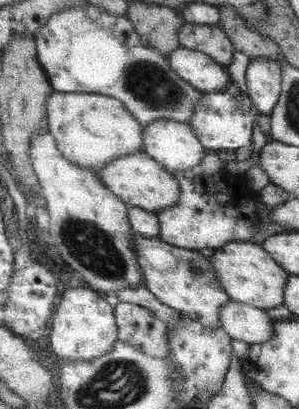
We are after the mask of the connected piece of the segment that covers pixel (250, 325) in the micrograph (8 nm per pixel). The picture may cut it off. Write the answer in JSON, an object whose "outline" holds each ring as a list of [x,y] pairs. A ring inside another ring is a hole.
{"outline":[[[228,301],[220,310],[221,328],[228,332],[232,339],[239,339],[246,344],[264,343],[274,335],[273,321],[267,310],[256,308],[236,301]]]}

